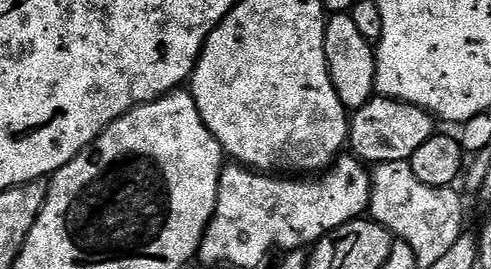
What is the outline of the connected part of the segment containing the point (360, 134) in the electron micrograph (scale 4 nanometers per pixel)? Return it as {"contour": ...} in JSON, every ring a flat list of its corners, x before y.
{"contour":[[373,96,371,101,355,110,348,123,348,145,351,152,365,163,378,166,396,160,411,162,414,151,437,132,437,122,422,107,389,97]]}

